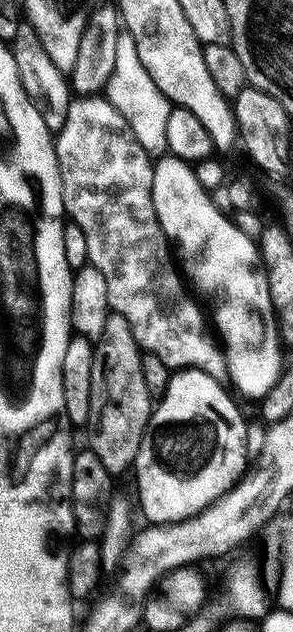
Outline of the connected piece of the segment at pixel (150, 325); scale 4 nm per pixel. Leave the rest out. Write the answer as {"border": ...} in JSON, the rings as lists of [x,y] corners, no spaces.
{"border":[[[97,95],[76,98],[68,108],[62,130],[55,133],[54,139],[62,178],[64,211],[67,219],[82,226],[82,234],[86,234],[88,263],[102,273],[102,278],[106,278],[109,309],[122,314],[122,318],[130,322],[130,330],[134,330],[134,338],[140,343],[141,349],[154,354],[154,358],[162,358],[169,370],[197,368],[215,380],[227,381],[228,364],[221,345],[211,335],[208,337],[204,333],[204,316],[199,306],[188,297],[189,289],[174,263],[170,241],[154,214],[153,157],[138,146],[126,118],[122,118],[122,114],[118,114],[118,110],[106,98]]]}

